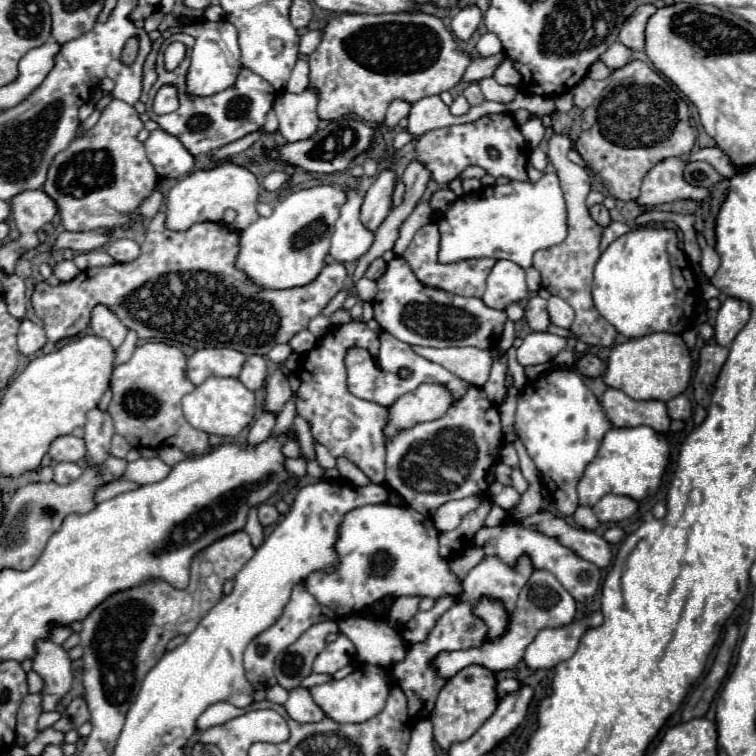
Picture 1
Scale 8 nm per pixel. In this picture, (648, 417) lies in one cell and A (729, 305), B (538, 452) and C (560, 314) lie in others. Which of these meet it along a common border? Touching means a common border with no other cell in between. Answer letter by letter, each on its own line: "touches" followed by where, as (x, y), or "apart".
A: apart
B: touches (605, 413)
C: apart

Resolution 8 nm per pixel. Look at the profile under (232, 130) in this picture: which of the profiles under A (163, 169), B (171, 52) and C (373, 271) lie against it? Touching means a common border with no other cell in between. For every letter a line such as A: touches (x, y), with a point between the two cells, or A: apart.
A: touches (178, 139)
B: touches (163, 59)
C: apart

